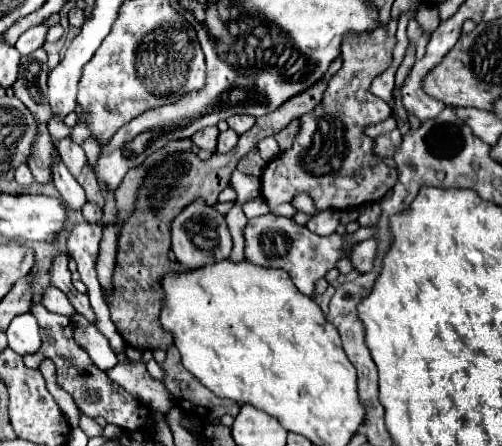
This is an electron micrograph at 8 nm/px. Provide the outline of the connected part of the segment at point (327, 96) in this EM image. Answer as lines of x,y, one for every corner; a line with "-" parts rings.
379,29
375,37
367,37
367,35
351,37
351,41
343,45
343,67
327,83
321,103
311,113
299,119
301,125
299,125
299,133
293,139
293,147
283,151
271,163
267,163
261,175
261,191
271,209
281,203
289,203
295,193
307,193
313,199
317,211
325,211
325,209
345,211
351,207
359,207
363,203
379,201
397,183
397,169
387,167
383,161
379,161
379,157
371,157
373,139
363,135
363,129
367,125
391,117
391,107
383,99
371,95
369,85
379,73
383,73
389,67
393,58
393,47
395,47
395,36
387,35
385,29

